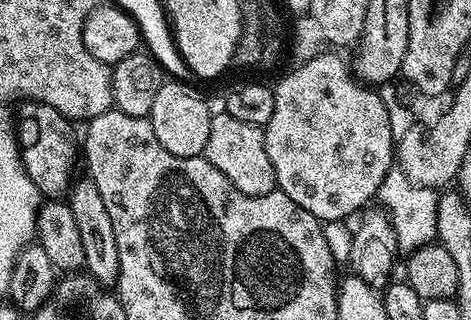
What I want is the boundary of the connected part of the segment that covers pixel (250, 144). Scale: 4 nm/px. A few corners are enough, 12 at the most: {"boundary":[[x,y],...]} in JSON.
{"boundary":[[213,113],[203,157],[238,192],[277,189],[263,129]]}

